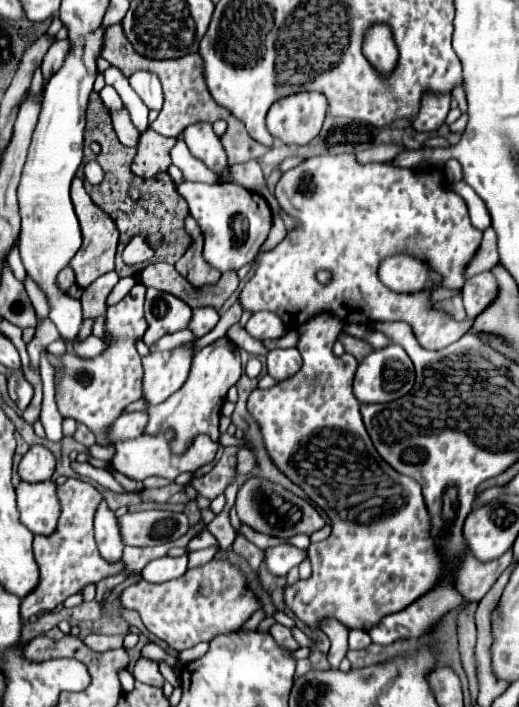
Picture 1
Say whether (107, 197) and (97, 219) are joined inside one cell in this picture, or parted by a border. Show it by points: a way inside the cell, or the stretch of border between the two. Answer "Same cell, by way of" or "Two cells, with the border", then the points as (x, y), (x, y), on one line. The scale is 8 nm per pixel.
Two cells, with the border (86, 184), (86, 191), (92, 198), (92, 201), (114, 219), (118, 226), (119, 245), (115, 256), (115, 271)

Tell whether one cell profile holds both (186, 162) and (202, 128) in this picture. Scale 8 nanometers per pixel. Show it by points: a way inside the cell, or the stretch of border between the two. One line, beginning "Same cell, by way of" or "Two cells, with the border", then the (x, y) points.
Two cells, with the border (190, 151), (208, 169), (219, 174)

